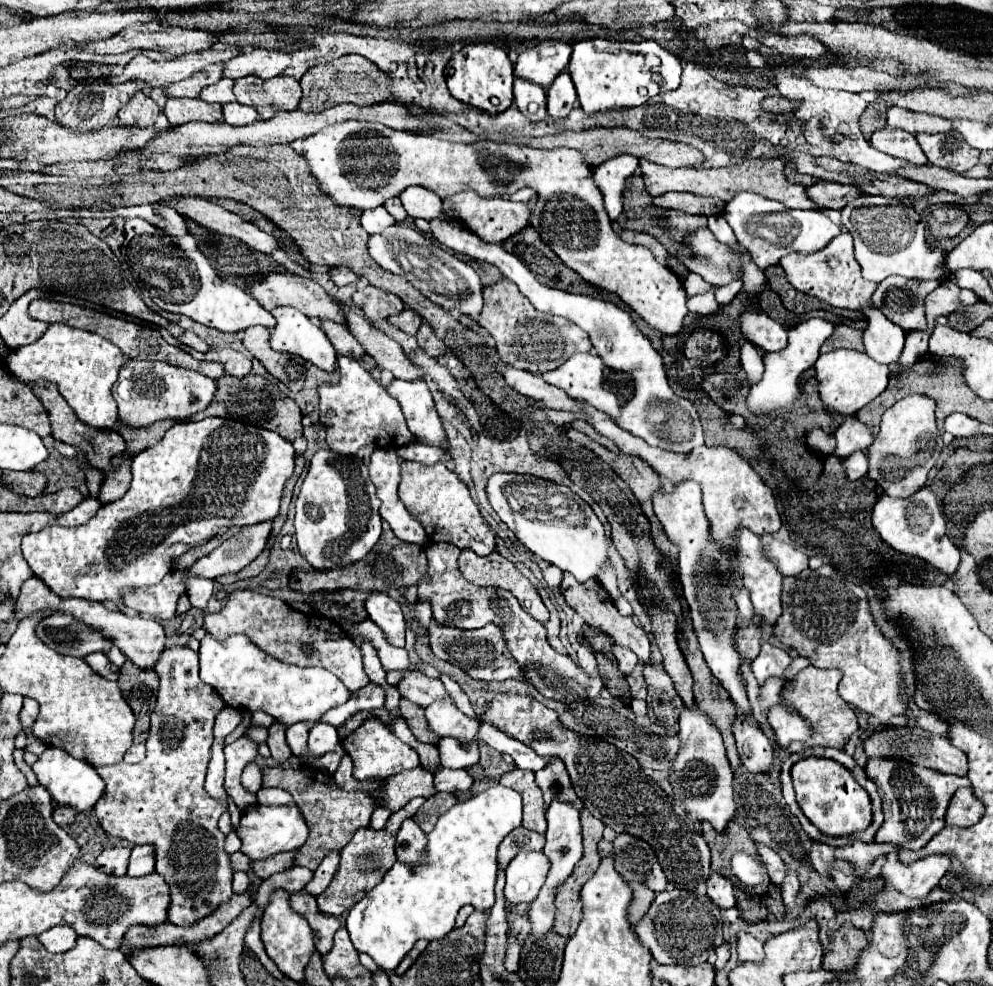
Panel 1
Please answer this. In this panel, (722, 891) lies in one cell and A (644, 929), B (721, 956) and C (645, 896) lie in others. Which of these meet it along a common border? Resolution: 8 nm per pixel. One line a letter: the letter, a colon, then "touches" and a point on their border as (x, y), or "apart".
A: touches (712, 901)
B: apart
C: apart

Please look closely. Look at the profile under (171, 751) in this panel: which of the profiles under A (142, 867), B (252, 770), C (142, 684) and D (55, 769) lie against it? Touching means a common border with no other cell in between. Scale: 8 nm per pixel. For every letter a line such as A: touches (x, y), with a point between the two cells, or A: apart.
A: touches (153, 852)
B: apart
C: touches (156, 698)
D: touches (103, 790)

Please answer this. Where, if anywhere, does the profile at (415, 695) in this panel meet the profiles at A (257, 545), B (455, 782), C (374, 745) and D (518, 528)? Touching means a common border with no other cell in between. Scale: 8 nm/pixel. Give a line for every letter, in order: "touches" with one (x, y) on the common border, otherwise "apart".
A: apart
B: apart
C: apart
D: apart

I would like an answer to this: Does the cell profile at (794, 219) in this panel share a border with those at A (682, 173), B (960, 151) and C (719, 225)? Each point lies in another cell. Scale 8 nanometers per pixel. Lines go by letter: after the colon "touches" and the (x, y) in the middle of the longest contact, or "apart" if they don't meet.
A: touches (771, 199)
B: apart
C: touches (730, 228)

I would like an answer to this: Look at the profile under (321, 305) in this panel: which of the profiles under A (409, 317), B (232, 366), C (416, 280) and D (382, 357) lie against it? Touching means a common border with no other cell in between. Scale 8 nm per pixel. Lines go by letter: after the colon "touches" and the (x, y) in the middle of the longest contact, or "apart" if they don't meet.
A: apart
B: apart
C: apart
D: touches (342, 312)

